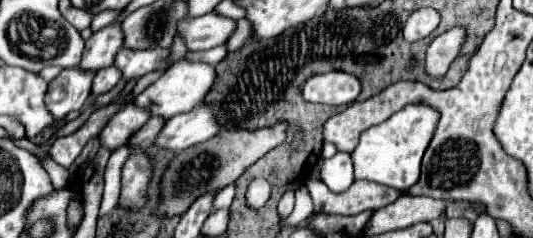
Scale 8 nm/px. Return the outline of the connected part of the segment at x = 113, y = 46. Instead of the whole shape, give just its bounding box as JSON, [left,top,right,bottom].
[79,21,125,71]

